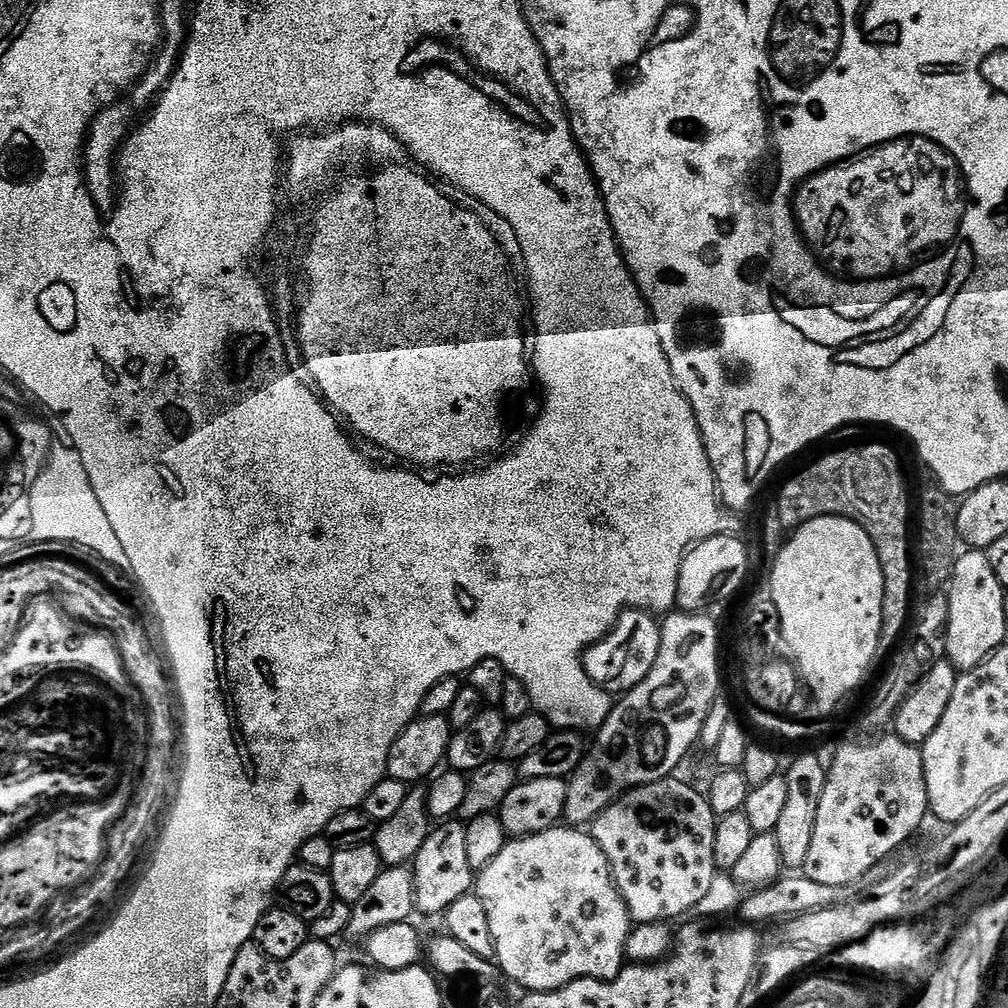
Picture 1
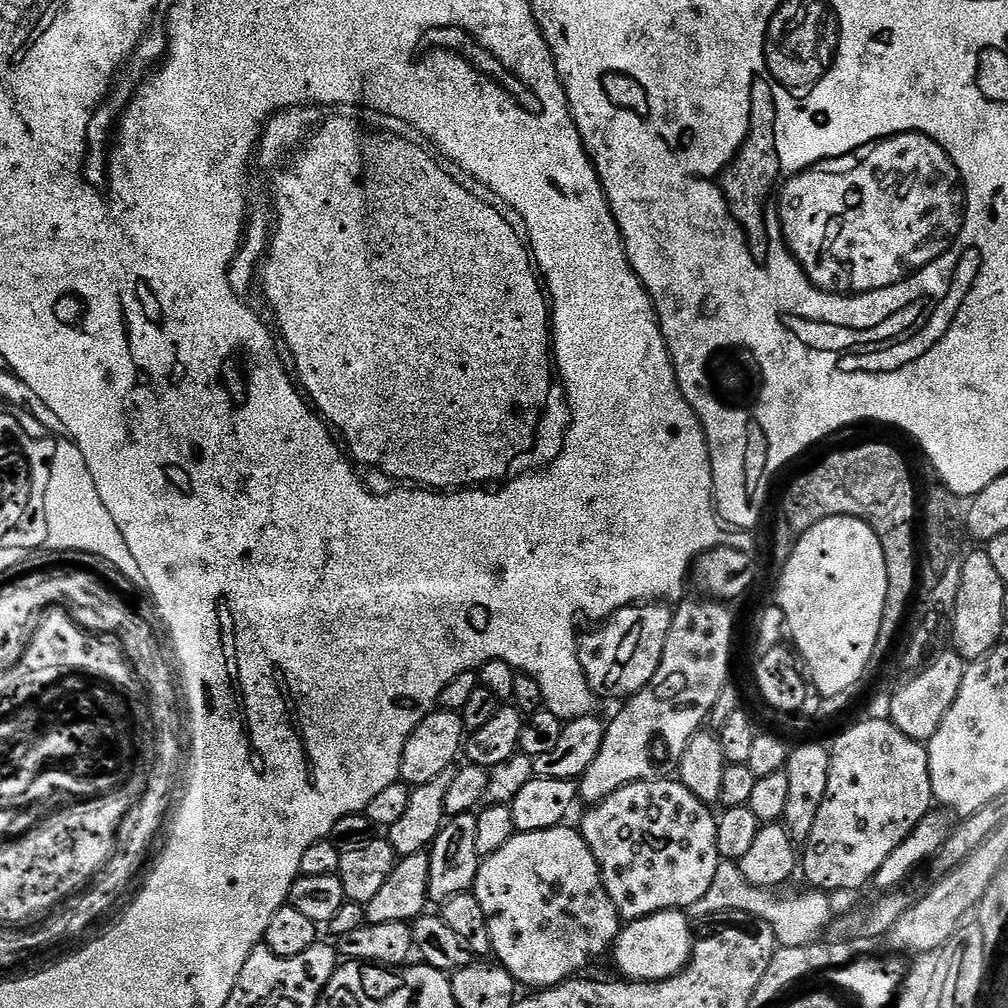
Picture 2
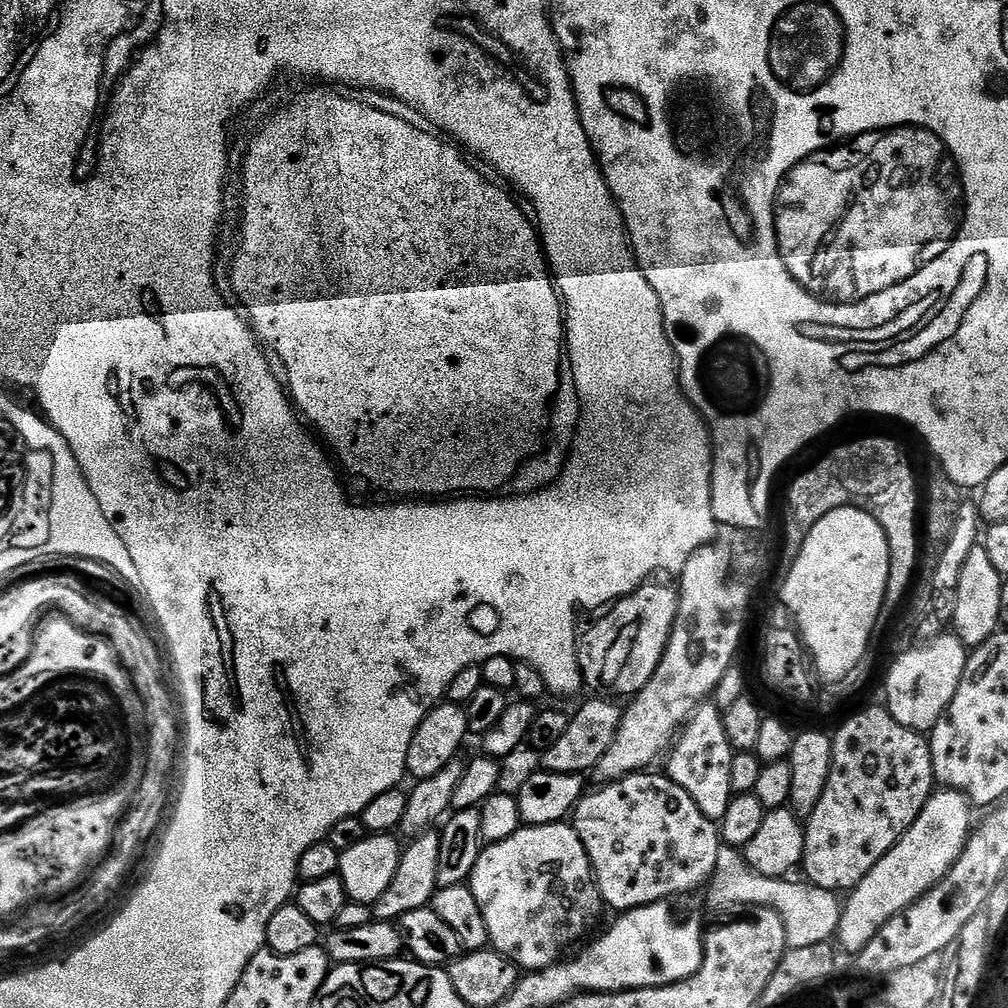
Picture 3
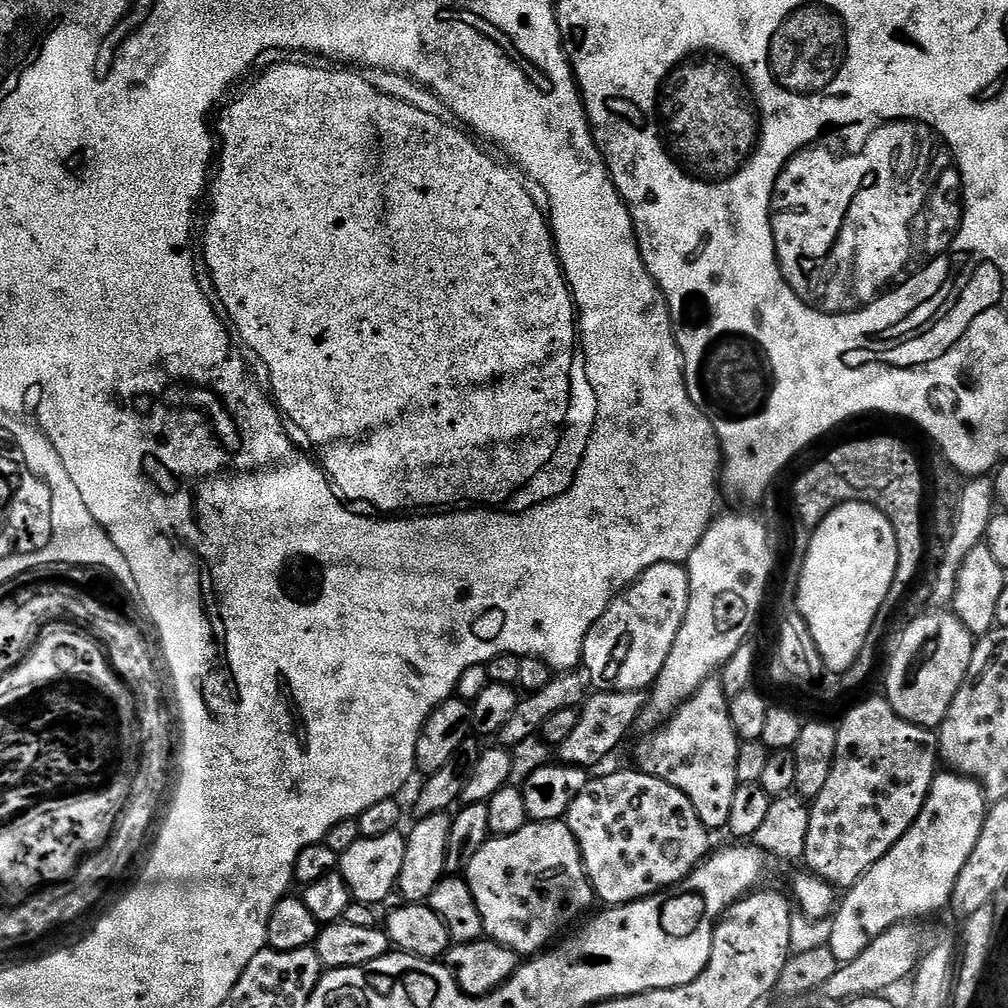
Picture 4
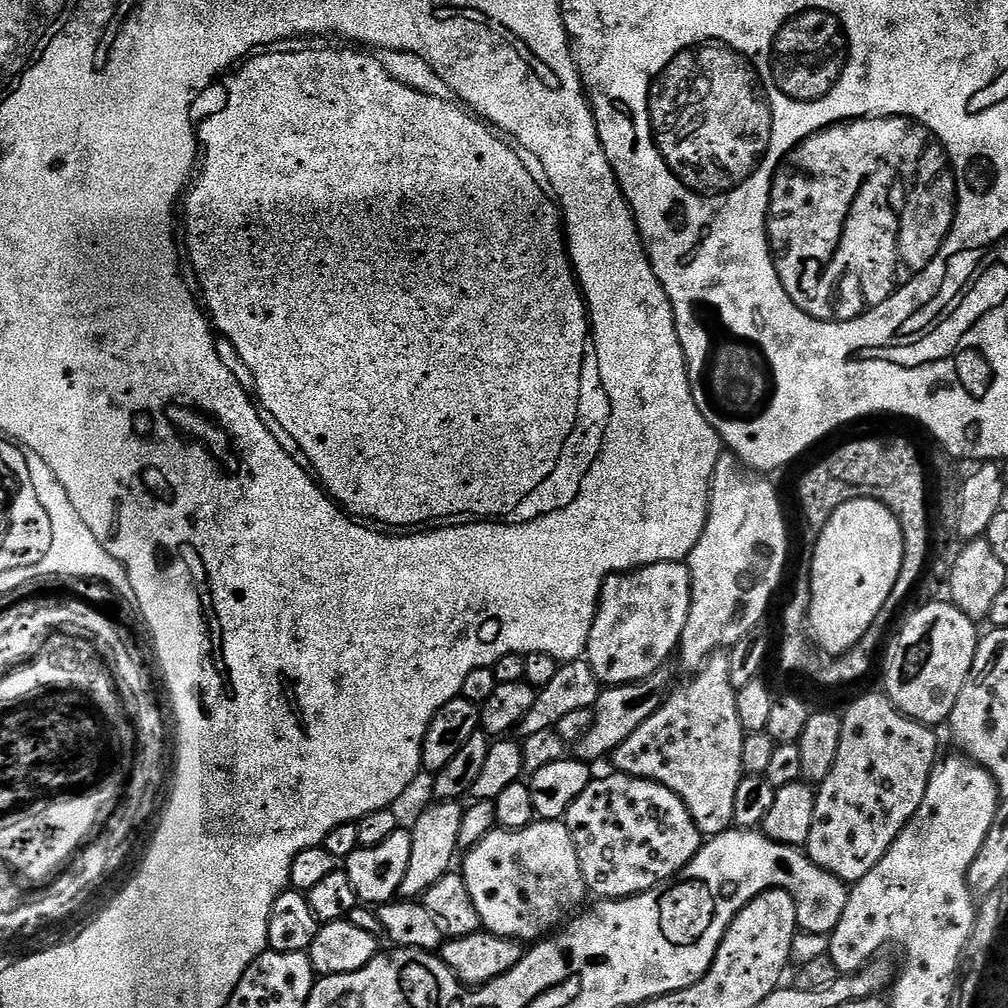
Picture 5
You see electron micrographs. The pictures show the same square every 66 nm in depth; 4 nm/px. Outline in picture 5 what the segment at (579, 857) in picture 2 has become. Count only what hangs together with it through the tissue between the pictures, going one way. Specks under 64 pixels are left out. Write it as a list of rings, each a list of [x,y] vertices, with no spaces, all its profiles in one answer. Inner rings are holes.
[[[537,819],[530,826],[526,826],[517,832],[493,830],[489,832],[486,838],[482,838],[482,842],[478,842],[476,848],[467,849],[465,856],[468,857],[464,860],[462,875],[466,882],[466,890],[470,890],[470,898],[474,898],[474,907],[478,909],[478,918],[480,919],[483,931],[493,932],[499,936],[504,936],[508,940],[517,942],[523,942],[523,940],[528,940],[527,942],[539,942],[545,939],[553,930],[559,929],[585,903],[583,900],[584,896],[586,897],[586,889],[584,879],[582,878],[582,870],[578,866],[578,854],[574,850],[574,842],[570,838],[570,830],[559,820]]]

